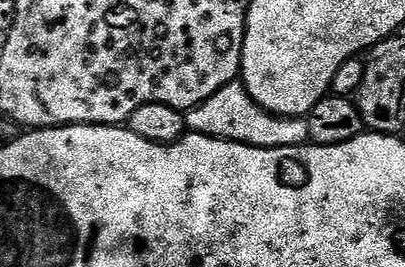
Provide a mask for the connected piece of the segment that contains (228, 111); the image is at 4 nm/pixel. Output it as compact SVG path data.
M240 82L215 90L215 94L211 94L202 104L189 109L185 113L185 126L189 132L256 148L282 148L310 143L308 119L300 116L277 116L263 110L263 106L259 106L259 102L251 98L249 91Z

